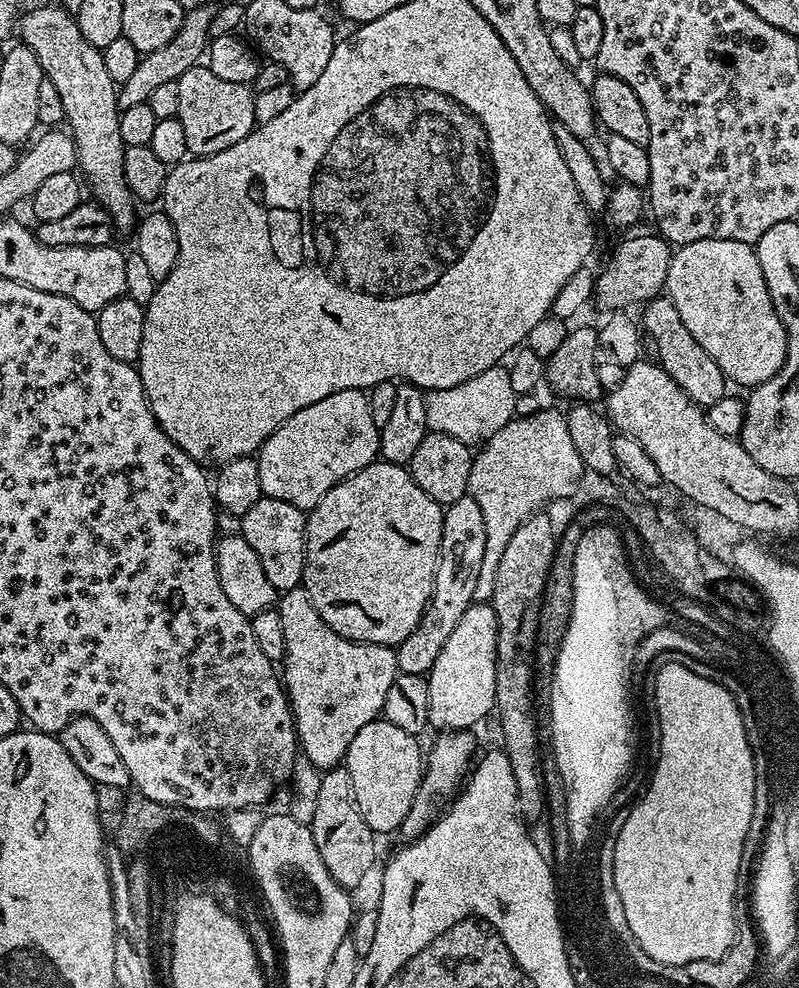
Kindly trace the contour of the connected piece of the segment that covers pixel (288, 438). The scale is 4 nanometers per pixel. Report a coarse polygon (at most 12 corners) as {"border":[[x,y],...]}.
{"border":[[367,391],[286,418],[256,456],[263,495],[311,510],[379,454]]}

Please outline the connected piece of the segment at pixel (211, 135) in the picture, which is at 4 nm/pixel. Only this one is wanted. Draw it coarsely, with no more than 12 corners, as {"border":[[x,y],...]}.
{"border":[[207,66],[176,79],[189,157],[257,127],[253,89]]}

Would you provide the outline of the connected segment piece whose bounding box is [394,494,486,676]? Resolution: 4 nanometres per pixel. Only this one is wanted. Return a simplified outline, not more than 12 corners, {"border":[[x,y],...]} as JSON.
{"border":[[470,495],[444,508],[436,581],[400,672],[424,676],[474,603],[486,522]]}

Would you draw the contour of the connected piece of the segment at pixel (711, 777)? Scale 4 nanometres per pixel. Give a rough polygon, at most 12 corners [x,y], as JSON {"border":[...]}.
{"border":[[655,669],[660,757],[614,886],[660,964],[736,938],[755,759],[735,698]]}

